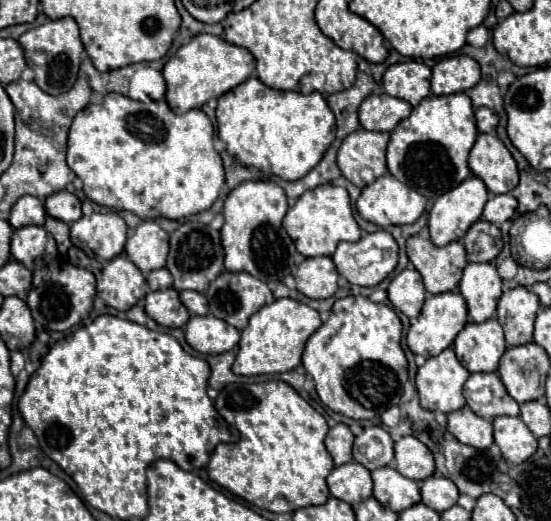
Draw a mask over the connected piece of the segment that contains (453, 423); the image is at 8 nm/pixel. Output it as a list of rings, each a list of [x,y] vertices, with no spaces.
[[[467,405],[447,415],[447,431],[475,449],[487,449],[493,443],[491,421],[475,415]]]

